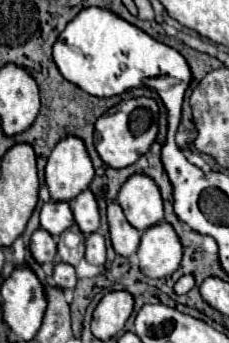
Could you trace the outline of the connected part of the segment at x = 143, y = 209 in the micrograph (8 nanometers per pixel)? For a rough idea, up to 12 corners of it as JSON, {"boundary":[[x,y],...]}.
{"boundary":[[132,174],[118,192],[128,222],[140,232],[164,220],[160,190]]}

